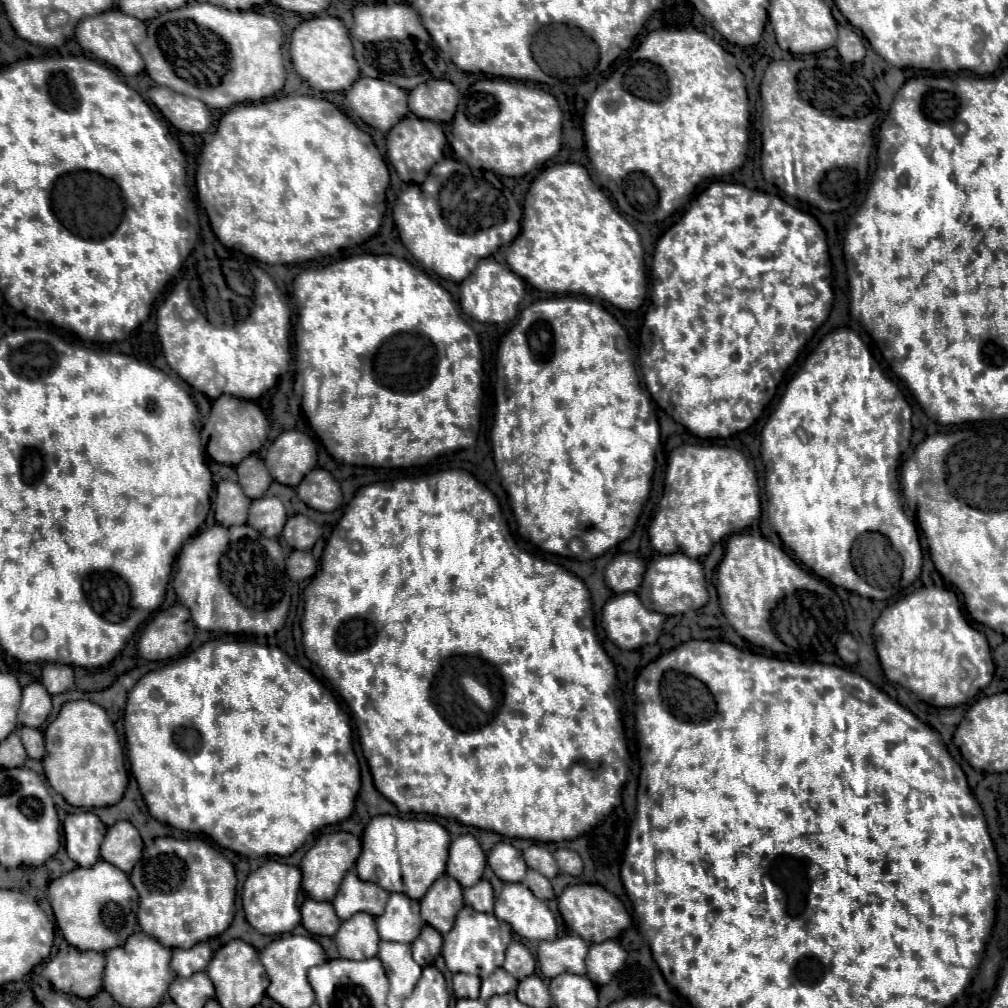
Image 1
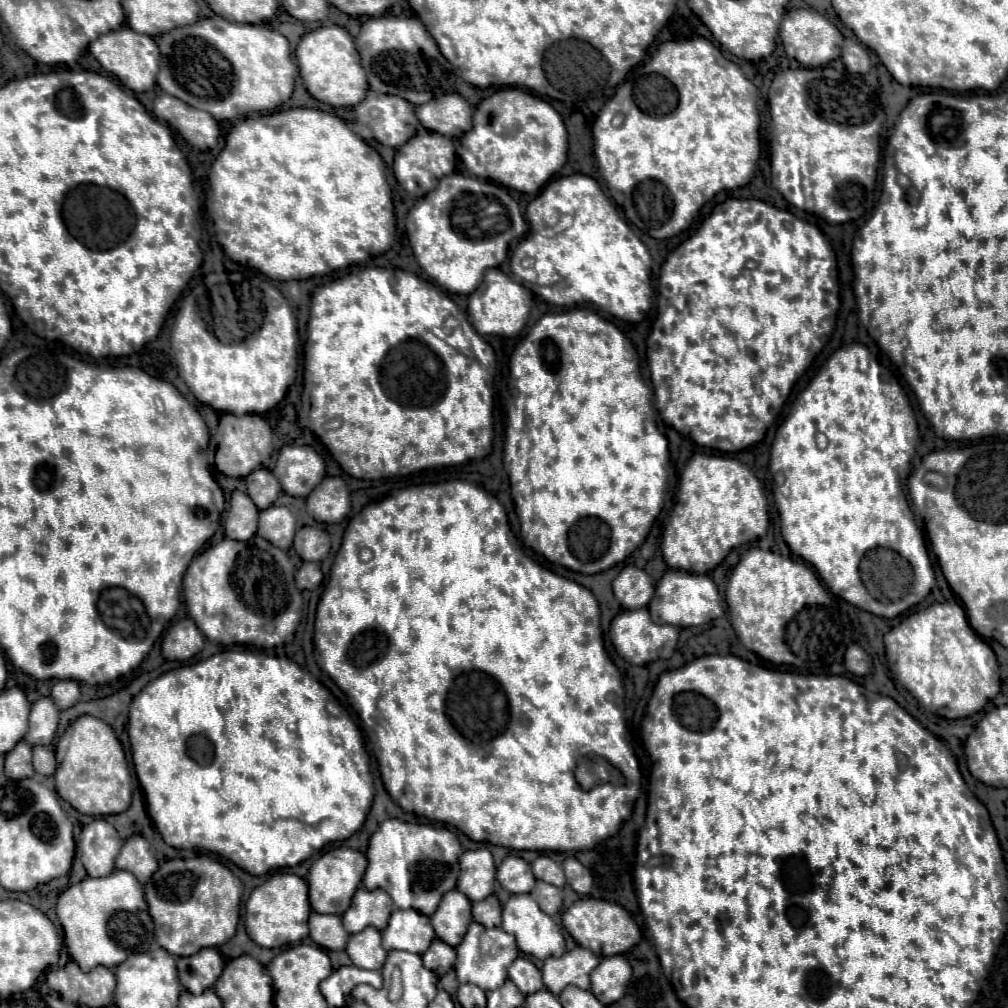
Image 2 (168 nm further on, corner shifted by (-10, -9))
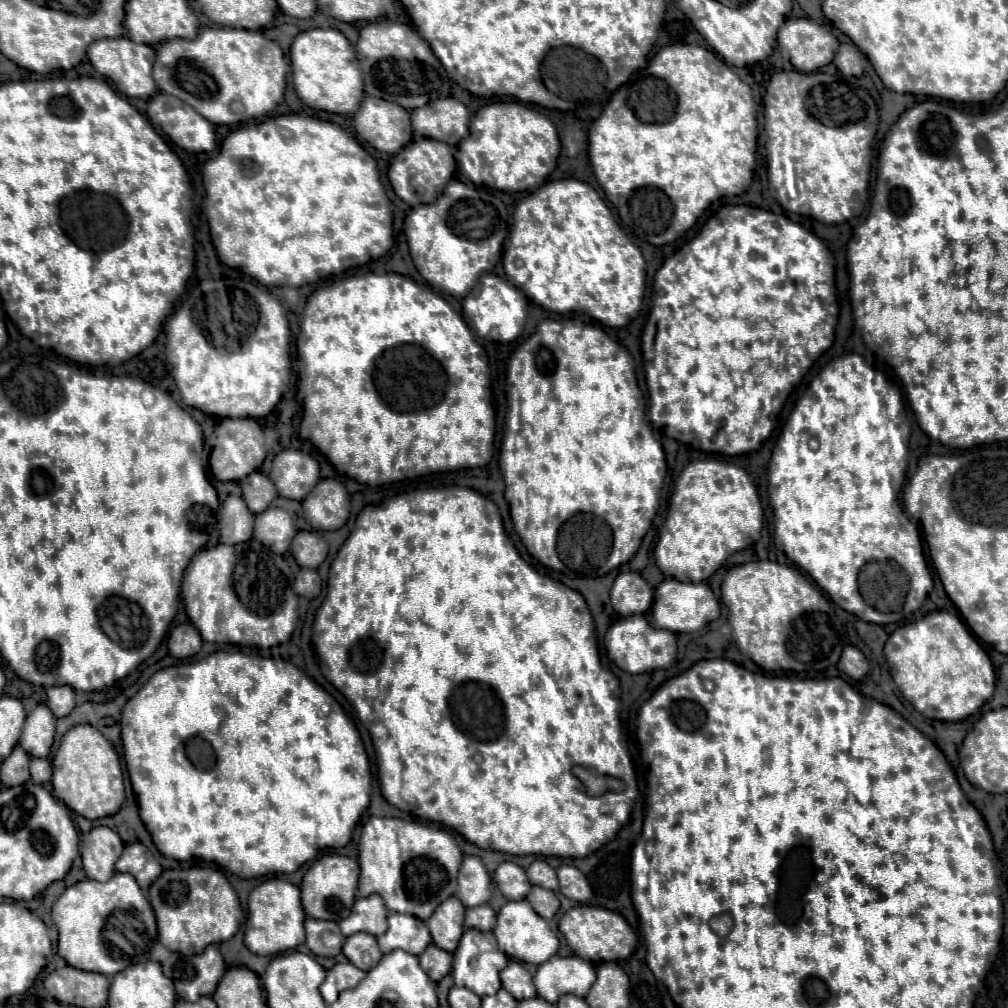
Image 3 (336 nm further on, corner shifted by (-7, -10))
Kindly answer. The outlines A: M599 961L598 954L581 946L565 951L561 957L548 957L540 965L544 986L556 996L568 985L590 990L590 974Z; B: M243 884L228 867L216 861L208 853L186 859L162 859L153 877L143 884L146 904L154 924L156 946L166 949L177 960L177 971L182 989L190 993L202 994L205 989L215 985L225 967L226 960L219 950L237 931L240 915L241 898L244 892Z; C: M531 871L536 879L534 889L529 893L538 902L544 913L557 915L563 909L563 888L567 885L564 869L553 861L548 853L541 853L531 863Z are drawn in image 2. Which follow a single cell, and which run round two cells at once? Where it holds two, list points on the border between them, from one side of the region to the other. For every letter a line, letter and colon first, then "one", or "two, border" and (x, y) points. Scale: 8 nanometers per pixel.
A: one
B: two, border (218, 948), (214, 946), (200, 948), (192, 954), (179, 956), (176, 959)
C: two, border (536, 880), (544, 880), (562, 888)

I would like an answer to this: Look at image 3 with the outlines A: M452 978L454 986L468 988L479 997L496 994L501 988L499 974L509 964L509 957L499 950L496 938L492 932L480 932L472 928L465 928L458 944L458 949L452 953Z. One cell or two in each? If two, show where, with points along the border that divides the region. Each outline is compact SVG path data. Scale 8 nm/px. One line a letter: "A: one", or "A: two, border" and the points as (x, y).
A: one

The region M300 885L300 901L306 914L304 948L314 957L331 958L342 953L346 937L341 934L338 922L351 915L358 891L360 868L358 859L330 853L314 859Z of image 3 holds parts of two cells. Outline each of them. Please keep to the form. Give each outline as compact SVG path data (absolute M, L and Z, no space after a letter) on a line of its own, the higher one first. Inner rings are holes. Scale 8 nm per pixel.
M330 853L314 859L312 864L306 870L300 885L300 901L304 914L316 921L341 922L351 915L356 902L360 873L358 859Z
M306 917L304 921L306 942L304 948L314 957L331 958L342 953L346 937L341 934L338 923L332 921L316 921Z

